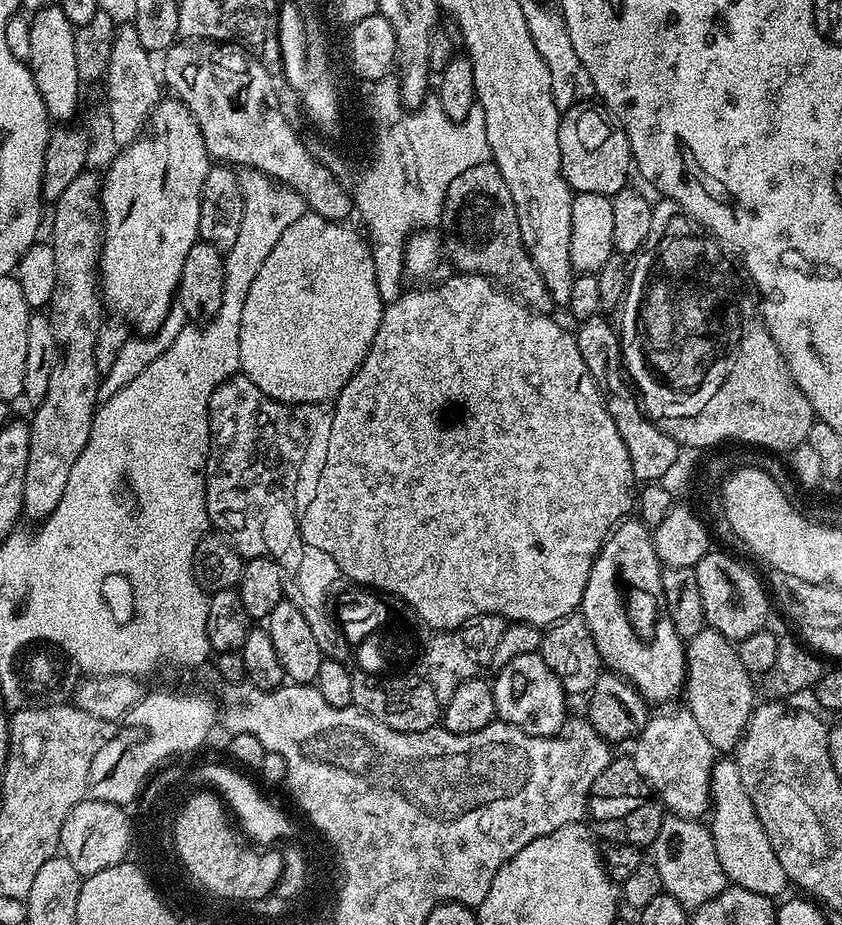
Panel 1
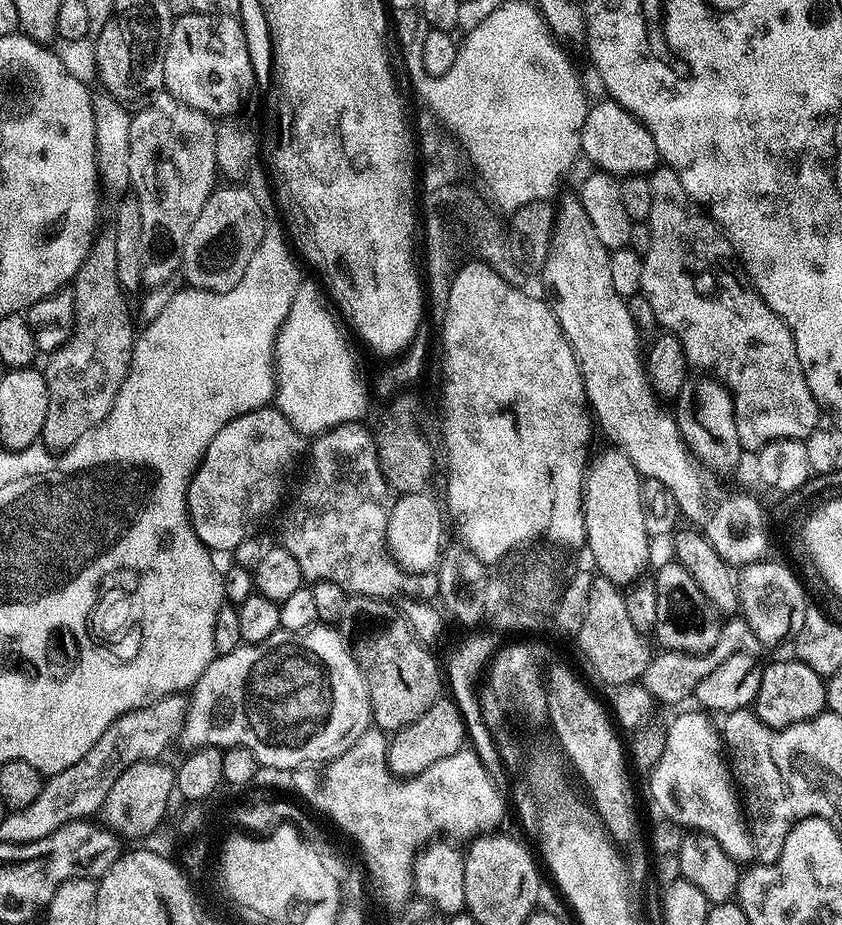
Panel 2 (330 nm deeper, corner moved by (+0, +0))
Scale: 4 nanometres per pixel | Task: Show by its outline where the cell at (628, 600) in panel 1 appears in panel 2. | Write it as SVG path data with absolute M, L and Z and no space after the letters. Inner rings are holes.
M608 450L591 461L584 477L584 539L586 549L596 563L595 571L610 582L621 586L632 586L645 575L644 567L648 564L648 544L646 522L642 519L642 494L640 493L640 472L630 462L626 453Z

